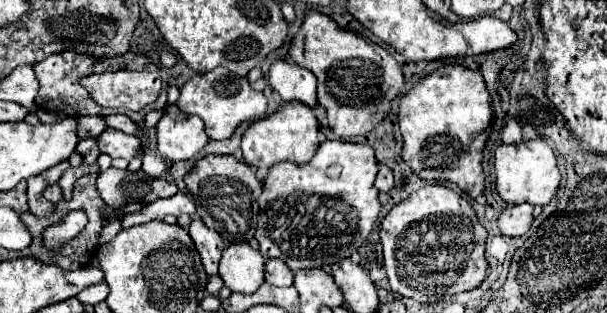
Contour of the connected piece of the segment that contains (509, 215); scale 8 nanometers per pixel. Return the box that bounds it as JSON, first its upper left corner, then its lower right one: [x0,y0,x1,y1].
[499,203,533,237]

